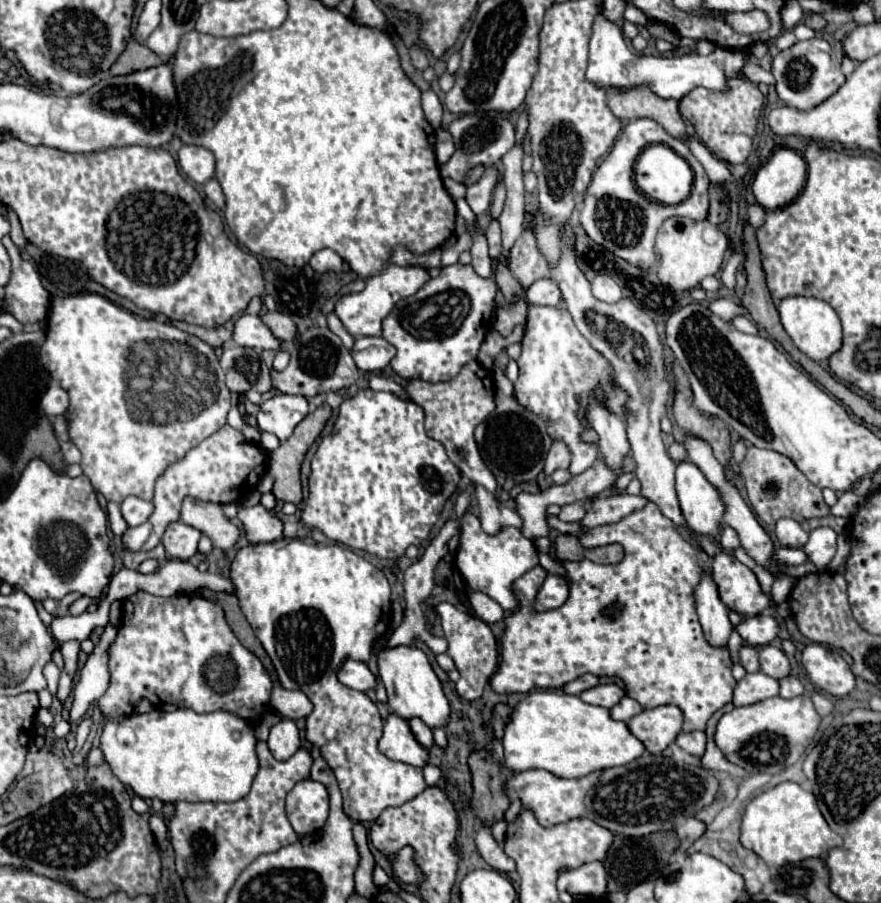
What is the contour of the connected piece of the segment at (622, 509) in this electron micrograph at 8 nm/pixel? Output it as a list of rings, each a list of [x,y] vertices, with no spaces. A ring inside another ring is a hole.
[[[608,488],[593,500],[592,507],[581,523],[585,527],[619,523],[625,515],[641,511],[647,503],[649,501],[639,495],[630,495],[626,492],[618,494],[615,489]]]

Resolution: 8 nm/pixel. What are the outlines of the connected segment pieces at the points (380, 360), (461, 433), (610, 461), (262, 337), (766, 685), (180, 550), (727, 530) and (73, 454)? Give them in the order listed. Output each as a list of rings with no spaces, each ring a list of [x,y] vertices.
[[[359,337],[355,339],[355,363],[361,371],[383,371],[395,357],[395,347],[383,337]]]
[[[477,361],[467,363],[461,373],[445,383],[427,383],[421,379],[411,379],[405,387],[407,397],[425,409],[425,431],[431,439],[439,441],[451,459],[451,463],[473,483],[473,495],[479,507],[479,519],[485,533],[497,533],[503,525],[523,527],[523,519],[515,509],[507,509],[497,501],[497,481],[493,473],[483,463],[477,443],[473,439],[473,431],[479,423],[483,423],[495,411],[495,391],[493,379],[487,369],[483,369]]]
[[[591,401],[591,427],[599,435],[599,455],[609,469],[621,469],[623,459],[629,455],[629,441],[625,423]]]
[[[243,315],[233,329],[233,343],[251,349],[279,351],[281,341],[271,333],[271,329],[261,321],[259,315]]]
[[[761,671],[747,673],[735,687],[733,705],[751,705],[775,695],[779,695],[779,681],[775,677],[769,677]]]
[[[175,521],[167,527],[167,531],[163,535],[163,545],[165,545],[165,551],[173,559],[187,561],[189,557],[193,557],[197,553],[199,537],[201,537],[201,533],[195,527],[185,525],[183,521]]]
[[[723,527],[721,545],[723,545],[723,549],[737,549],[739,547],[739,537],[731,527]]]
[[[71,441],[61,443],[61,451],[63,451],[63,459],[67,463],[79,463],[81,461],[81,453],[79,453],[79,449]]]

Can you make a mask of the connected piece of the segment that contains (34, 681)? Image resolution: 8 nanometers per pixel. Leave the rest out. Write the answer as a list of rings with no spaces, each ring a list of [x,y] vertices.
[[[29,673],[23,685],[15,685],[15,689],[3,689],[3,695],[19,695],[23,691],[41,691],[45,687],[43,673]]]

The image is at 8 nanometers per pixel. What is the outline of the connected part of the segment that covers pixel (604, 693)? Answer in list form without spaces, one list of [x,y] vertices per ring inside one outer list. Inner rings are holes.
[[[607,683],[607,685],[591,687],[591,689],[583,691],[579,697],[589,705],[601,705],[601,707],[611,709],[615,703],[619,703],[625,697],[625,691],[615,683]]]

